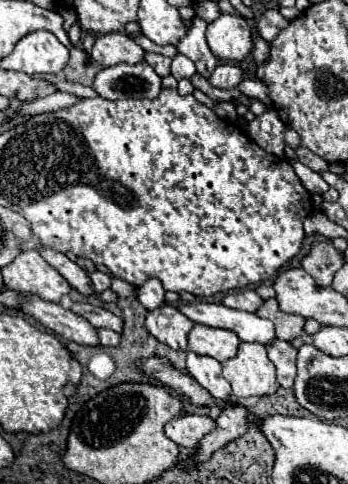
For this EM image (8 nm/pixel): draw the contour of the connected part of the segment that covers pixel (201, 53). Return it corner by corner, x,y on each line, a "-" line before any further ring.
194,20
192,28
188,30
188,34
176,44
178,52
188,56
194,64
196,64
196,70
198,74
202,74
204,78
210,78
218,60
216,56
212,54
208,42
206,42
206,22
204,20

